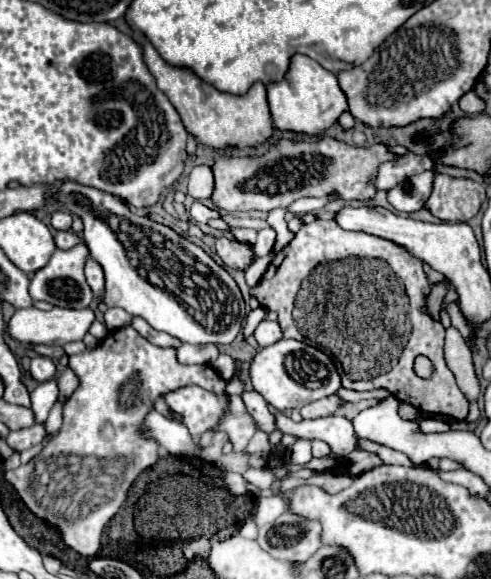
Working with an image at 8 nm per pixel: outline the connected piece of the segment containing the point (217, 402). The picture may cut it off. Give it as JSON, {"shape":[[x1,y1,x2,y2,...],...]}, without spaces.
{"shape":[[179,387,179,391,169,391,167,395,163,395,163,399,173,411,185,417,193,443,199,447,195,455,201,457,203,455,203,449,199,445,201,435,219,425,219,419,223,419,223,407,227,407,229,397,215,395,213,391,201,387]]}

